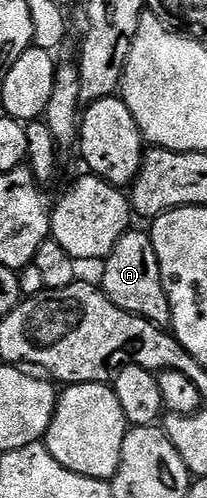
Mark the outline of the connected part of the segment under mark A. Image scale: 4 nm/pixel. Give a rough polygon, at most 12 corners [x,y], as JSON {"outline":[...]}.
{"outline":[[129,230],[102,261],[105,295],[170,329],[150,231]]}

